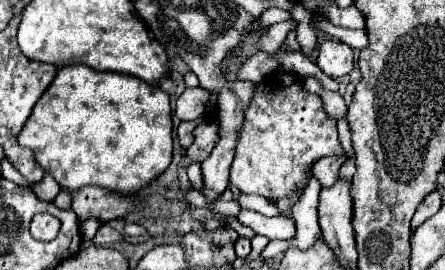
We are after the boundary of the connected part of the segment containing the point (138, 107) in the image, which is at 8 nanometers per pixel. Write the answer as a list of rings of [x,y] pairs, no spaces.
[[[85,64],[63,66],[37,100],[17,140],[35,152],[41,168],[65,190],[95,184],[137,194],[171,164],[169,94],[129,74],[97,72]]]

